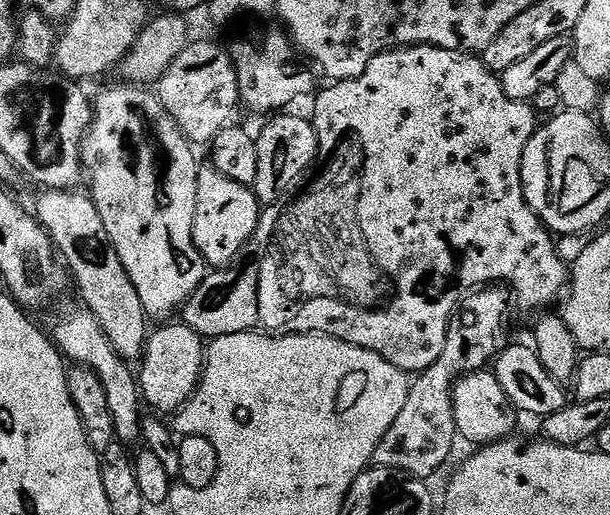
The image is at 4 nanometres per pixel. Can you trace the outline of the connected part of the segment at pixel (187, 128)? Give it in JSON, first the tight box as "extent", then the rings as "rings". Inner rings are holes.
{"extent":[159,40,241,147],"rings":[[[190,40],[189,46],[179,51],[175,63],[165,69],[159,82],[159,96],[187,140],[197,147],[208,146],[234,124],[233,116],[241,105],[237,66],[230,50],[213,41]]]}

